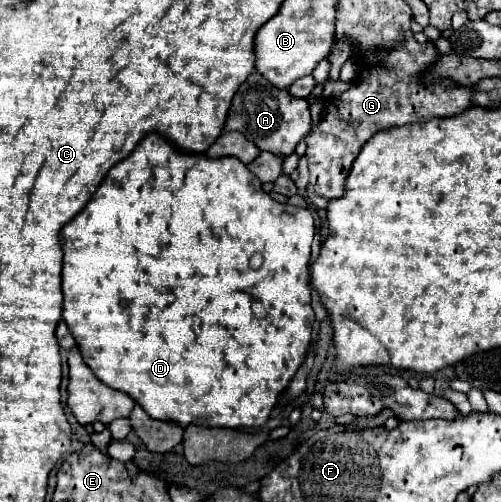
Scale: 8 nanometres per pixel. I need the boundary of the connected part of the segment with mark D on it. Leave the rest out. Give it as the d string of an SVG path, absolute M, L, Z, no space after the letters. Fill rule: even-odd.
M156 132L144 136L136 150L114 170L128 170L128 174L122 182L102 182L86 208L60 232L60 244L64 250L62 320L76 338L84 362L92 368L98 380L110 388L130 394L152 418L174 420L180 426L262 426L268 420L278 394L288 386L298 366L302 364L312 336L314 312L310 308L310 246L314 238L314 220L310 210L276 202L262 190L262 182L238 158L208 158L206 154L186 154L172 146L170 140L160 138ZM254 252L264 256L264 264L258 270L248 266L248 260Z

